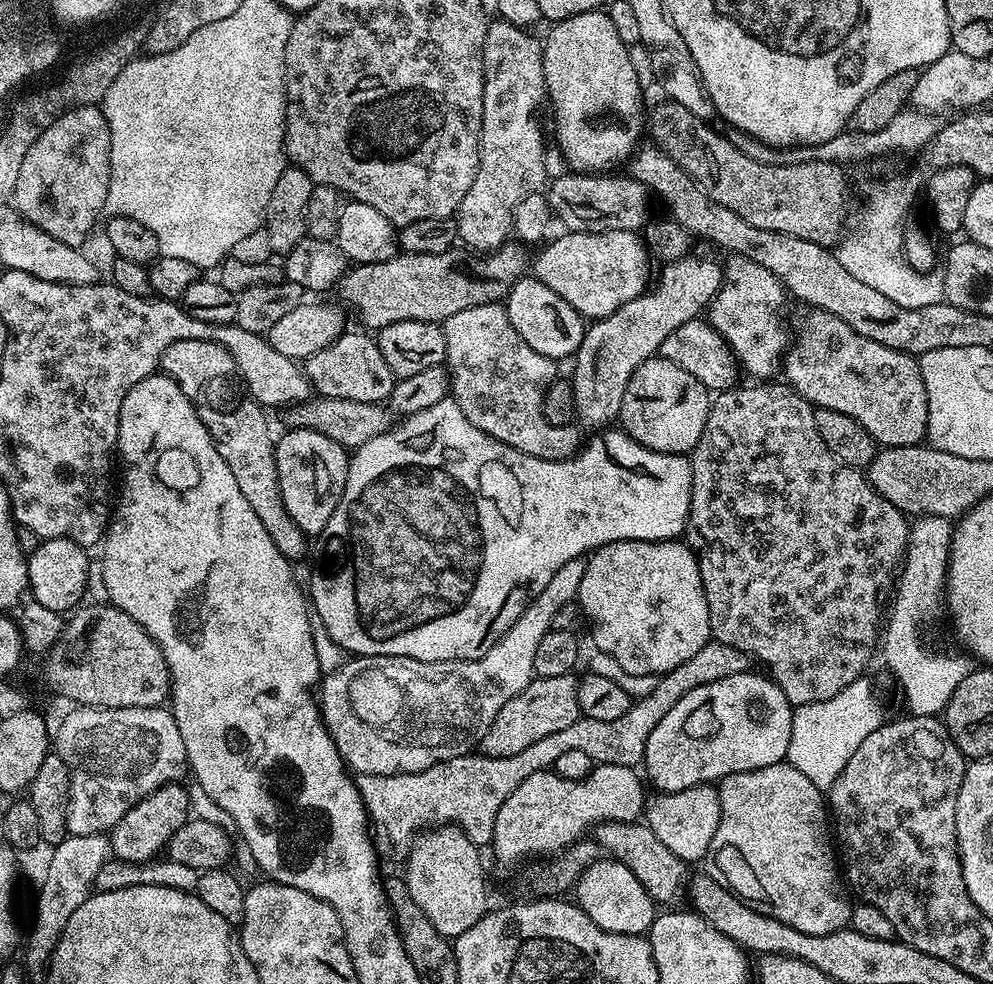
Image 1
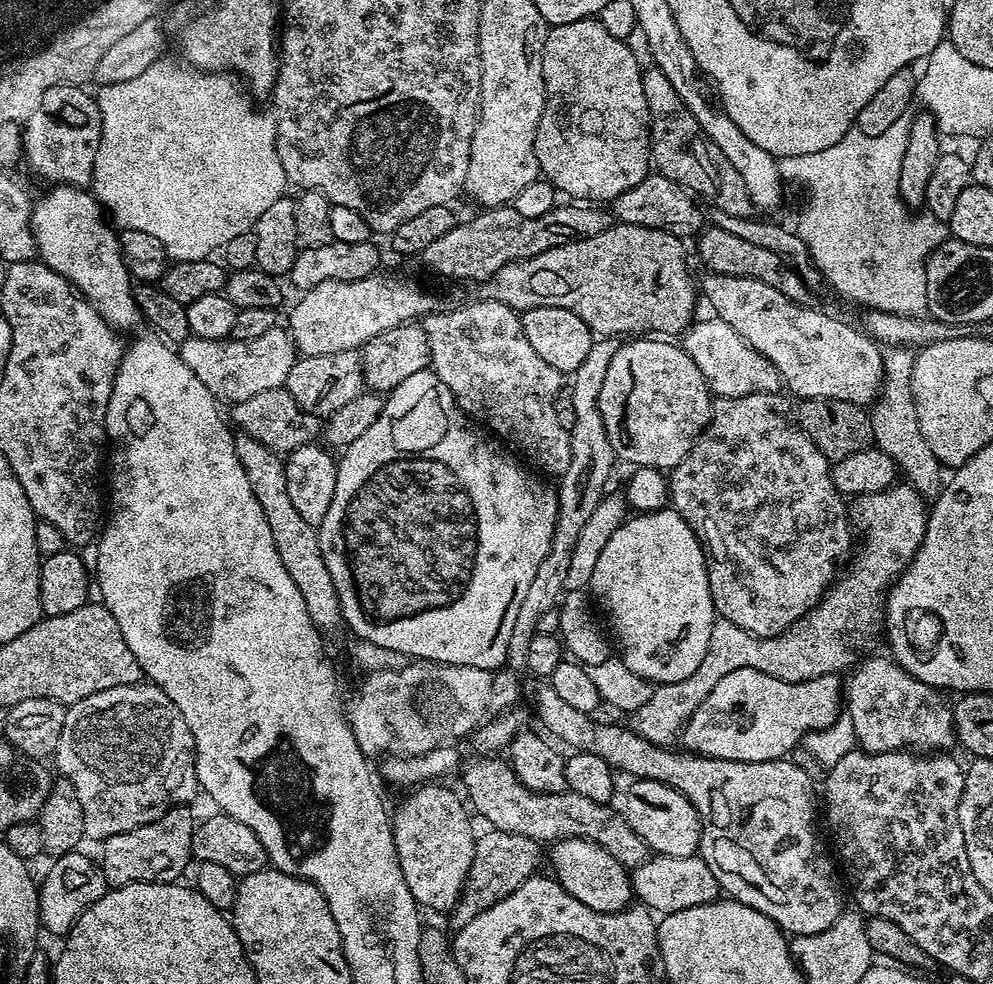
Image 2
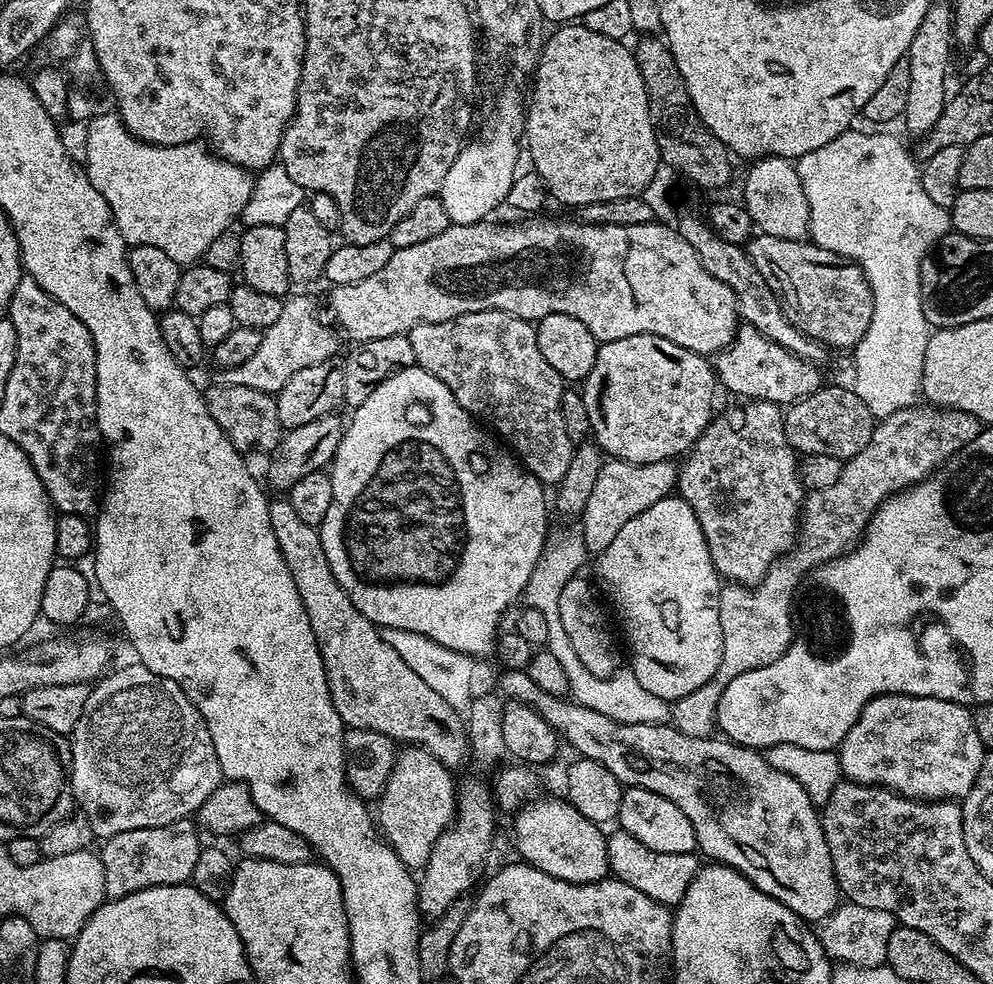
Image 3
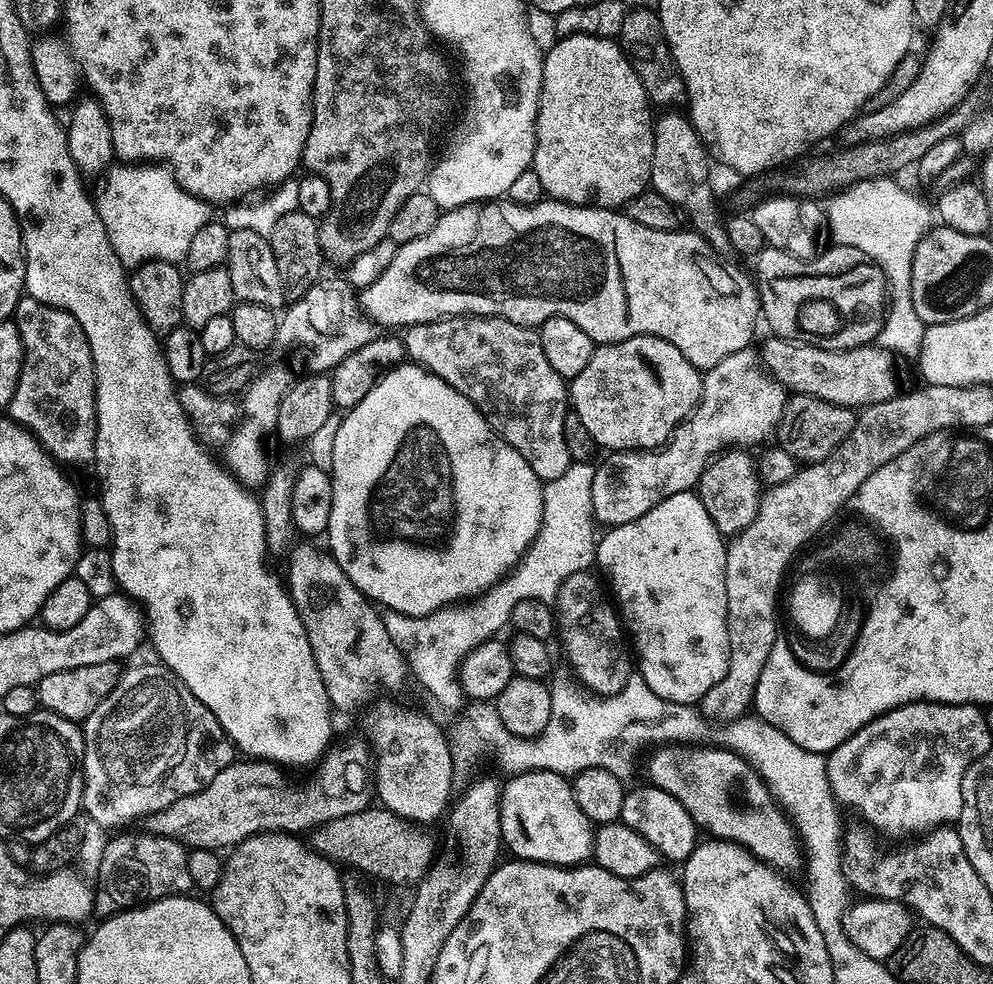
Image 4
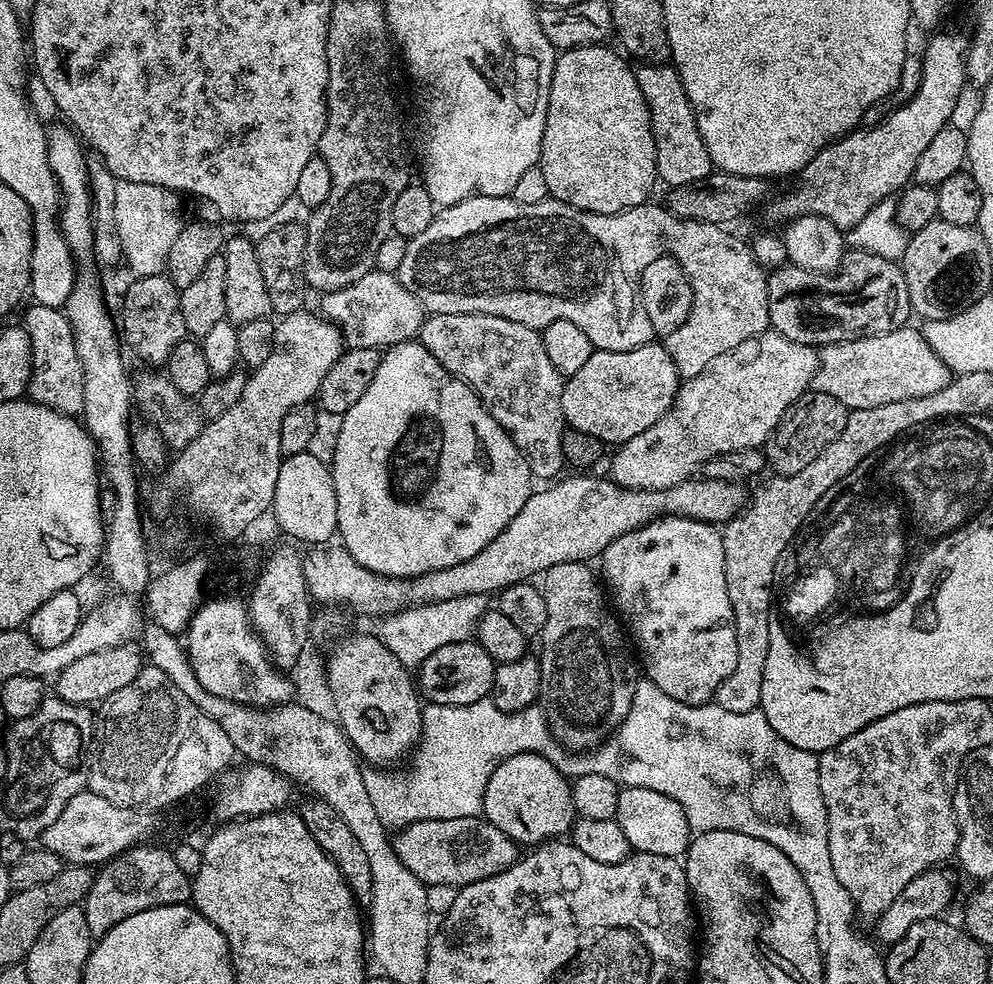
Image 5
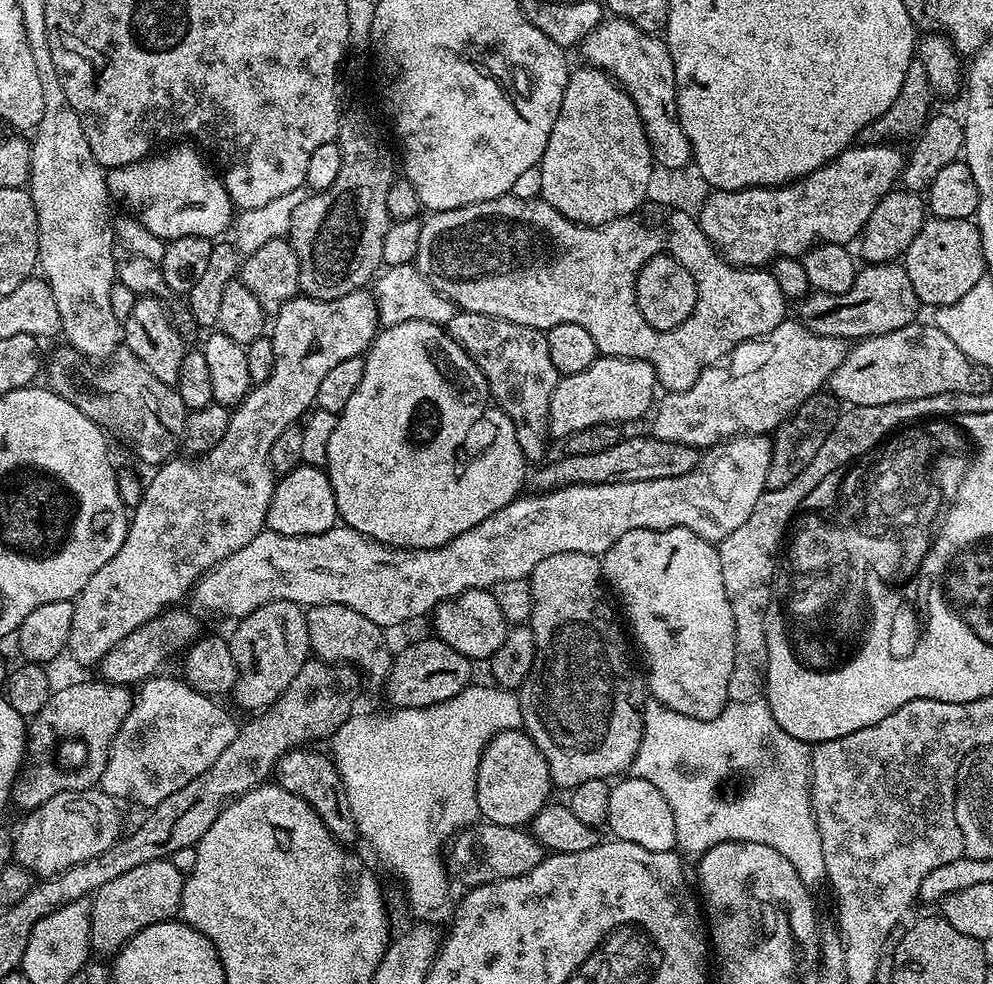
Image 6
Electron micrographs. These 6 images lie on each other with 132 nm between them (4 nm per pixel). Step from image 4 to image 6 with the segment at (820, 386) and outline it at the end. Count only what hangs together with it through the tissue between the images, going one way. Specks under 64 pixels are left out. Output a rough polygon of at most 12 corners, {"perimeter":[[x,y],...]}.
{"perimeter":[[935,323],[849,347],[827,391],[886,406],[967,392],[972,363]]}

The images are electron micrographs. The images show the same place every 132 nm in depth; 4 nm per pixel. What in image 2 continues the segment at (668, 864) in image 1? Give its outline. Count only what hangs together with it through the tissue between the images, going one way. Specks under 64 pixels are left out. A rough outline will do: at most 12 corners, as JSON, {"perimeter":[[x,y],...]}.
{"perimeter":[[504,758],[465,767],[491,827],[539,842],[586,838],[631,870],[648,843],[612,804],[535,792]]}

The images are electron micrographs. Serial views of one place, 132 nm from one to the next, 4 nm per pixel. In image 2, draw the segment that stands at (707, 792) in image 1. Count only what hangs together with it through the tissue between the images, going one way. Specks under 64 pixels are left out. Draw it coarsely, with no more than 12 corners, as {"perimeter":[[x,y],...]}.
{"perimeter":[[636,778],[622,814],[657,856],[697,855],[700,815],[677,788]]}

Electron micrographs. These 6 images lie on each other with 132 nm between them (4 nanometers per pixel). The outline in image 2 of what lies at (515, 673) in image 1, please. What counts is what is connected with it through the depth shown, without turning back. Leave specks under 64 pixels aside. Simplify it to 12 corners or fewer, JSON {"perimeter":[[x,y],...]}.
{"perimeter":[[408,662],[369,672],[348,725],[369,758],[475,733],[486,668]]}

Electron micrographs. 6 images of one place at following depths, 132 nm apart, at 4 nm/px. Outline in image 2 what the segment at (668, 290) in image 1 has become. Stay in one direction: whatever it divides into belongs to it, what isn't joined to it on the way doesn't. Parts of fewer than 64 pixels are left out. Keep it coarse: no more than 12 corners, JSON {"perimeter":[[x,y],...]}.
{"perimeter":[[617,341],[571,373],[570,470],[550,550],[518,606],[508,664],[569,587],[572,555],[618,464],[600,413]]}

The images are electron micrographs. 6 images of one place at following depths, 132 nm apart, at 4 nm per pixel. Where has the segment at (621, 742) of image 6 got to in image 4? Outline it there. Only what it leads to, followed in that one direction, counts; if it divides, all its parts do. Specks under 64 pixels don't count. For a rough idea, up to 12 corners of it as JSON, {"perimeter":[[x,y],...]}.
{"perimeter":[[570,574],[555,635],[597,697],[633,676],[626,632],[601,581]]}

